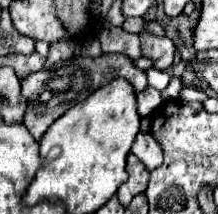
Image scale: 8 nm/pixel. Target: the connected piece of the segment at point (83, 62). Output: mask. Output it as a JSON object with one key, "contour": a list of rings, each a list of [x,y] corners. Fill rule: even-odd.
{"contour":[[[102,54],[98,58],[86,58],[86,56],[72,56],[68,60],[56,62],[50,70],[40,70],[30,74],[22,80],[22,94],[28,100],[28,110],[24,116],[24,126],[30,130],[30,134],[40,140],[42,134],[50,128],[54,120],[58,120],[68,108],[78,104],[80,100],[86,100],[94,90],[108,84],[112,78],[122,76],[126,78],[136,92],[142,92],[142,88],[148,86],[146,72],[134,66],[132,58],[126,54]]]}

